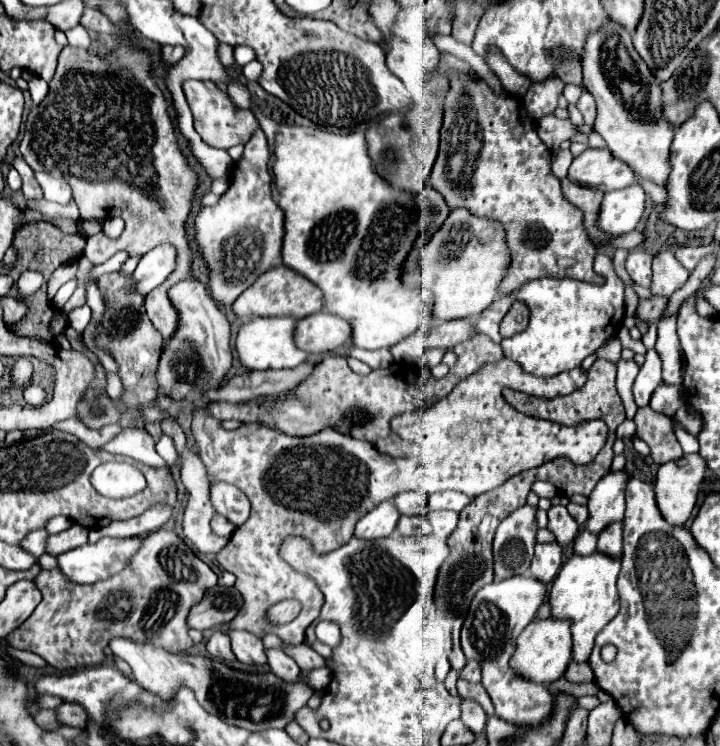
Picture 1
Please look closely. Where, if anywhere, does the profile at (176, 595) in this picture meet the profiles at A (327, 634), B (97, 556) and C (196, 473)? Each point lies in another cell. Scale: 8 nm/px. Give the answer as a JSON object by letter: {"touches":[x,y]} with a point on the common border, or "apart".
{"A":"apart","B":{"touches":[100,579]},"C":{"touches":[188,543]}}

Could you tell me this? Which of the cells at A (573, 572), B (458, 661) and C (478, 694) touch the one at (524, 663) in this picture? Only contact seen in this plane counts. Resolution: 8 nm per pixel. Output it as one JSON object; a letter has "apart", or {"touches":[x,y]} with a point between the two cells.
{"A":{"touches":[570,630]},"B":"apart","C":"apart"}

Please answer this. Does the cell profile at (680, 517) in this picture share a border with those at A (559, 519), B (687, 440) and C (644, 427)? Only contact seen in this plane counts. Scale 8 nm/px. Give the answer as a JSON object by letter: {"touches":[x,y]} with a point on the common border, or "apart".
{"A":"apart","B":{"touches":[690,452]},"C":{"touches":[671,460]}}

